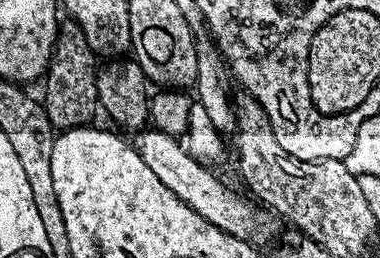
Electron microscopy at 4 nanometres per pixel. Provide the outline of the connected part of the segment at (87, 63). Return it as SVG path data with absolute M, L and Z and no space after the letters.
M65 19L57 26L57 38L53 44L53 58L45 70L43 84L45 97L43 104L51 119L54 130L79 129L90 124L89 121L99 113L97 100L97 71L99 58L87 43L87 35L83 35L83 27L72 19Z

